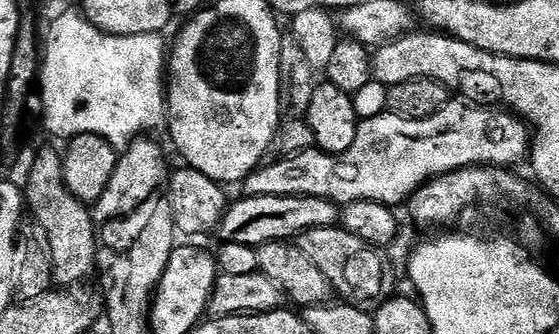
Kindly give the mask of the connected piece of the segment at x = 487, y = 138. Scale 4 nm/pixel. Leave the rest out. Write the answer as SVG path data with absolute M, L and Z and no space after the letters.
M453 99L446 103L435 115L418 121L410 121L407 117L398 117L396 113L385 111L380 117L367 119L358 124L355 143L351 143L351 147L347 152L340 155L330 155L320 151L312 151L313 153L298 151L286 156L284 159L277 159L281 161L275 162L274 165L269 165L270 163L262 164L260 168L245 178L243 188L245 188L244 192L250 197L322 197L341 207L349 205L352 201L374 201L390 207L398 207L397 205L404 206L419 186L443 176L444 173L454 173L460 169L472 169L474 167L514 167L513 165L519 164L520 161L522 164L529 156L530 144L531 130L520 117L508 111L502 111L497 107L478 107L476 104L466 103L461 99Z

